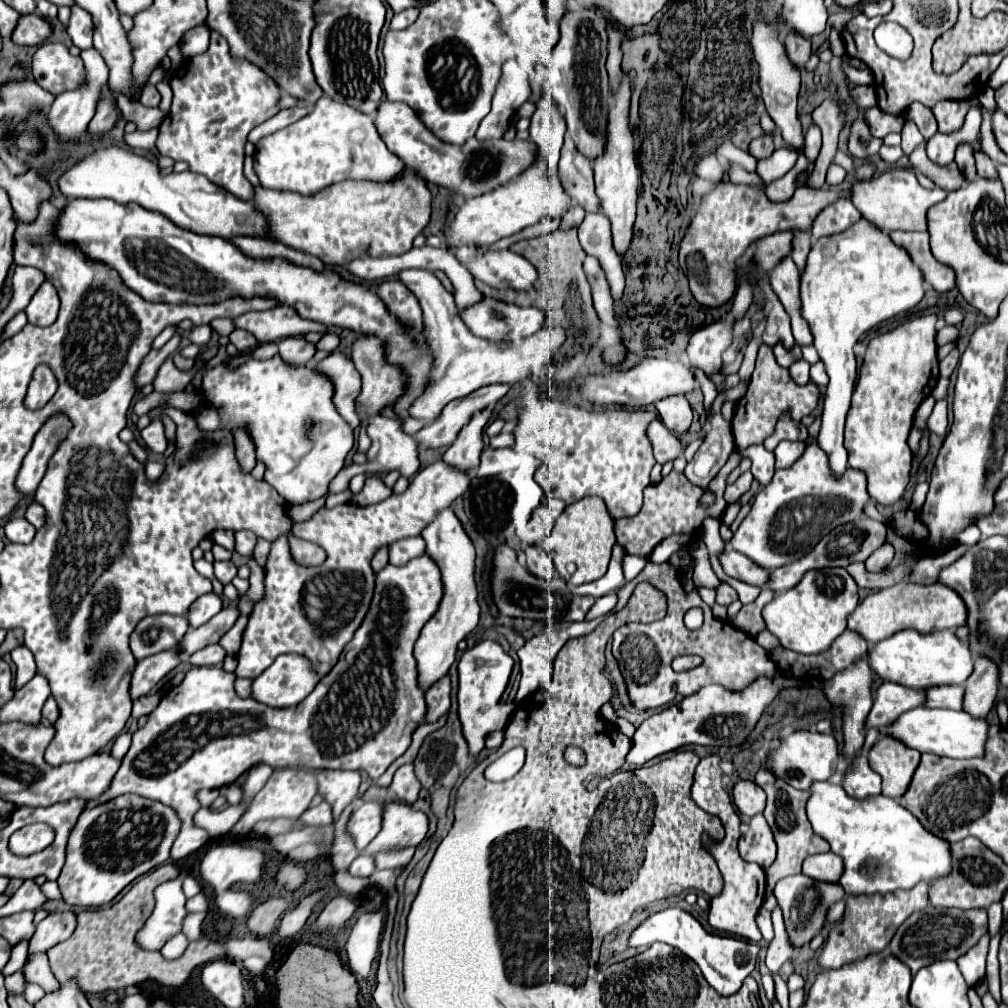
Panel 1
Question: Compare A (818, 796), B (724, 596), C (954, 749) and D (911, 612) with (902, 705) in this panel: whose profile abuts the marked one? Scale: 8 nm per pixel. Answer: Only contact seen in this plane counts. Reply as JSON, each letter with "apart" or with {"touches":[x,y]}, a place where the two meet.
{"A":"apart","B":"apart","C":{"touches":[901,716]},"D":"apart"}

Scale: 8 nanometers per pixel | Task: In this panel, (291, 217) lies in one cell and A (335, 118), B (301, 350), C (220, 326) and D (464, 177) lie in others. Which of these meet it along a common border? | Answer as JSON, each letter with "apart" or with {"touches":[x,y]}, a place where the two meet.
{"A":{"touches":[330,185]},"B":"apart","C":"apart","D":{"touches":[417,173]}}

